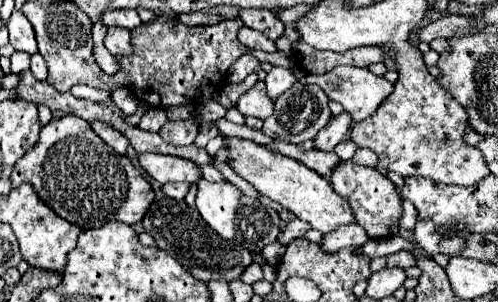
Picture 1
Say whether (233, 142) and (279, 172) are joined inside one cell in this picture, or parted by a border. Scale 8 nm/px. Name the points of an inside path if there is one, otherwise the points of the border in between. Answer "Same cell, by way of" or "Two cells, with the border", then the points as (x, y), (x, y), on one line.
Same cell, by way of (270, 174)

